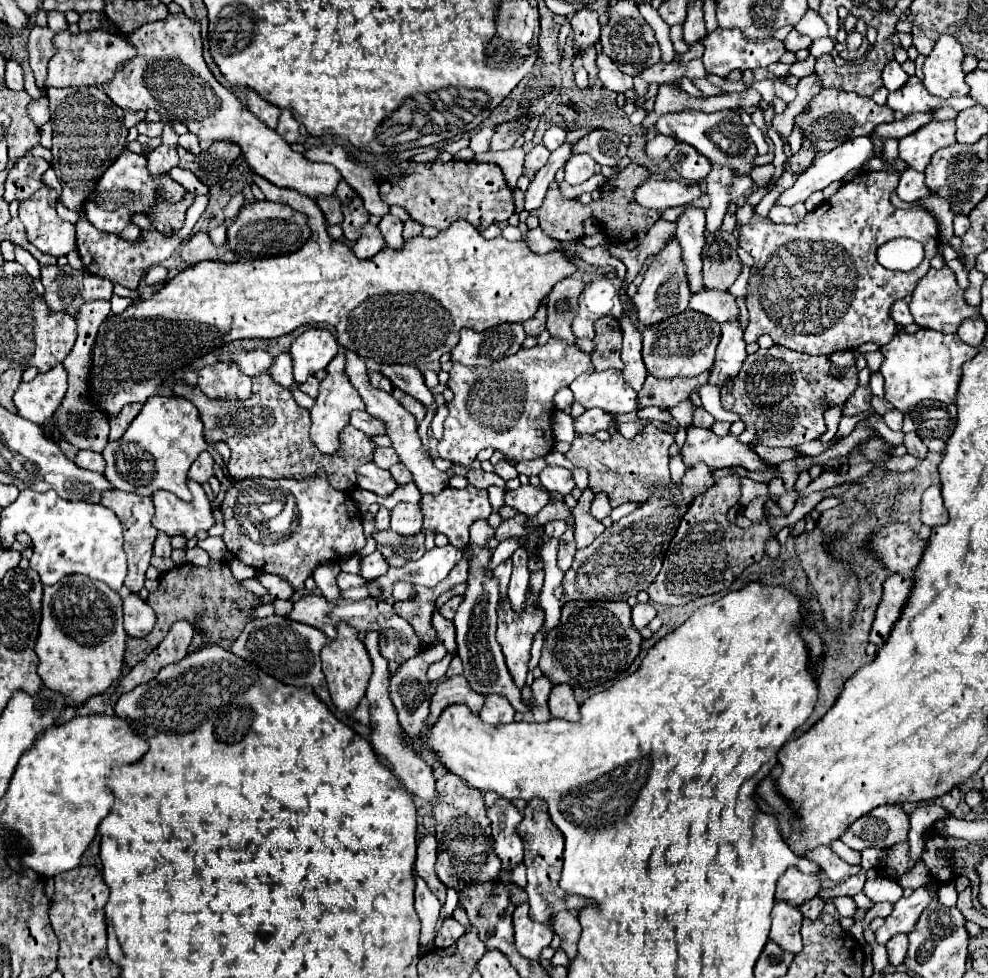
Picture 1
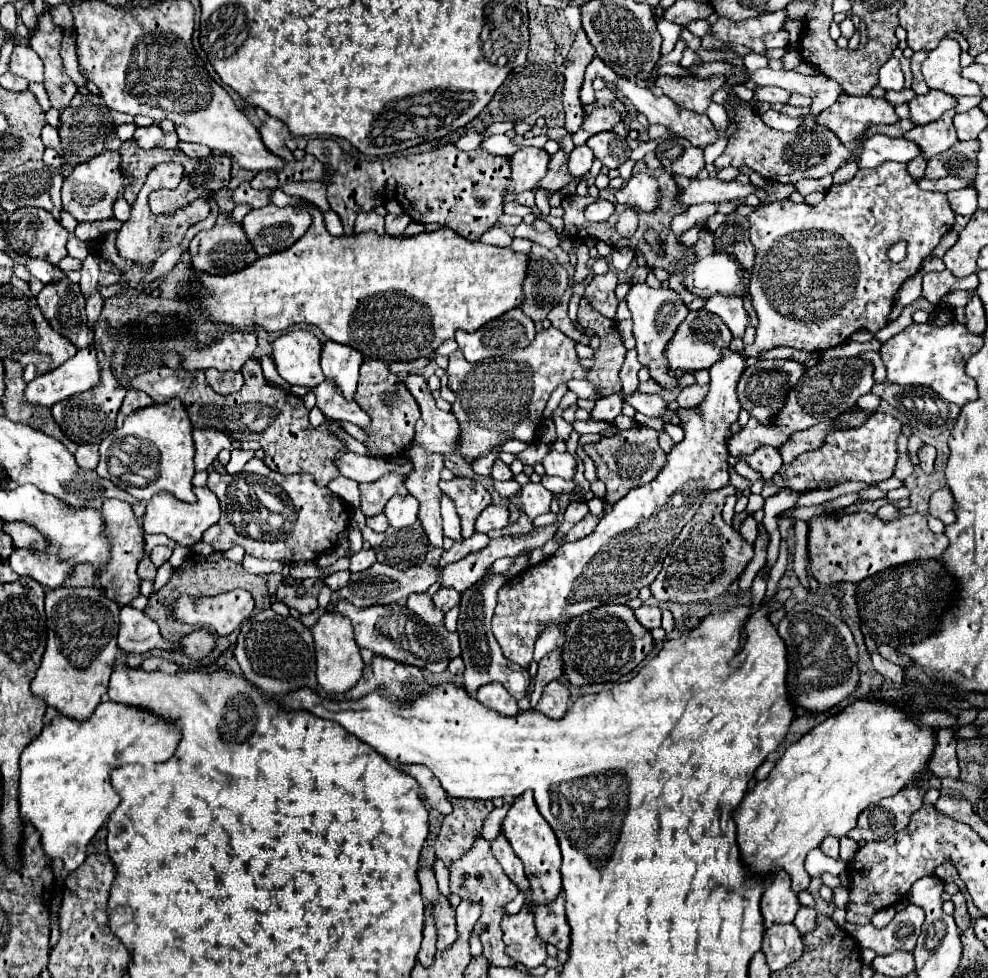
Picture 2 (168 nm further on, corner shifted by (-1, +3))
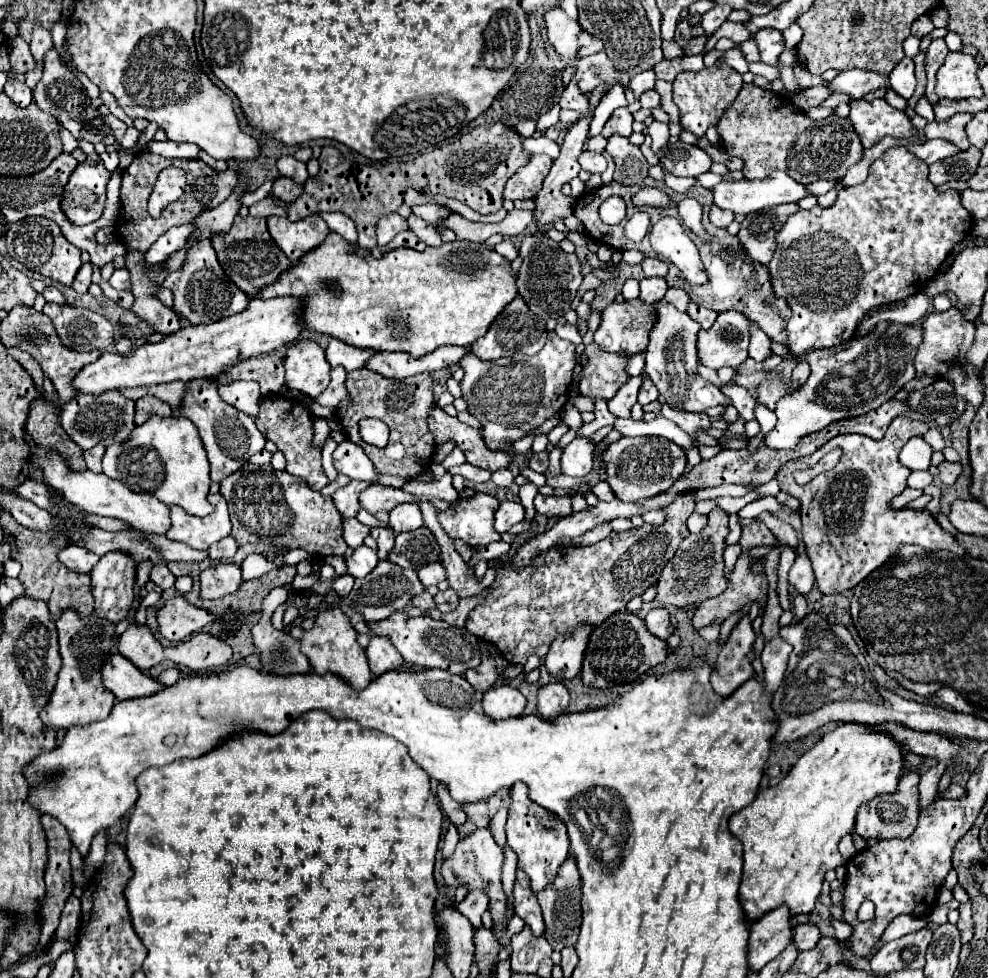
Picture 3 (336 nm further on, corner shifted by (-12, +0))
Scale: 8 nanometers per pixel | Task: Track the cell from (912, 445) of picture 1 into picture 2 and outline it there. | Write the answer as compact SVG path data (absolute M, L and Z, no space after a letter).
M923 445L919 451L917 451L917 457L919 457L919 467L925 471L925 473L931 473L933 471L933 461L935 461L935 449L931 445Z

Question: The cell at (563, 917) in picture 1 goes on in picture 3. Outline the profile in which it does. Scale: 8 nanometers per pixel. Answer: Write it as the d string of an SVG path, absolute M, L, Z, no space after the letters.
M568 854L568 860L564 860L564 866L558 868L556 880L544 888L544 892L538 894L540 906L542 906L542 914L544 914L544 922L546 922L546 932L544 938L550 942L550 946L554 950L562 950L566 946L574 946L576 938L578 938L578 930L580 930L580 922L582 922L582 908L580 908L580 872L576 868L576 860L572 854Z

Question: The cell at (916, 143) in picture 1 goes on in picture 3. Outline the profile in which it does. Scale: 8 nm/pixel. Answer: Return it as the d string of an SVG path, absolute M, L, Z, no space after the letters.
M956 114L948 120L942 120L942 122L930 122L924 132L926 132L926 138L932 140L932 138L944 138L952 144L956 144L958 148L962 150L968 150L970 148L970 142L968 142L968 136L964 132L966 124L972 120L972 114Z

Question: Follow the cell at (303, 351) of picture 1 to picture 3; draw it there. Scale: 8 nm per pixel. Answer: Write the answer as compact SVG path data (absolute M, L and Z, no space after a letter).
M300 340L286 354L286 386L304 396L316 398L330 384L330 364L314 340Z

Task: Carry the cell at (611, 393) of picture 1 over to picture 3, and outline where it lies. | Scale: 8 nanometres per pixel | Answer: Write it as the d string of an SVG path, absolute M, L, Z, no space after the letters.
M668 404L662 406L660 414L668 420L672 420L674 424L678 424L684 432L688 434L694 434L696 430L710 430L712 428L712 422L708 418L708 414L690 414L690 412L678 412L678 410L672 410Z

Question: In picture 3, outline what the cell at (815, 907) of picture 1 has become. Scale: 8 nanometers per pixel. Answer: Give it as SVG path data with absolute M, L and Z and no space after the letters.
M800 924L794 928L792 932L792 944L802 952L802 950L810 950L816 946L816 942L820 940L820 932L814 924Z

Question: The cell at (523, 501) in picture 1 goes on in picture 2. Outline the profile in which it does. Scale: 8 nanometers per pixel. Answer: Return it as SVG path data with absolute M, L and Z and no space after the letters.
M527 483L525 487L521 487L521 491L513 497L509 497L509 501L521 509L531 521L543 513L549 513L549 505L551 505L553 493L547 491L541 483Z

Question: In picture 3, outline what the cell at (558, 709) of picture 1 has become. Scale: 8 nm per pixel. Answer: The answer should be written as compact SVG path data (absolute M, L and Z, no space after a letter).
M550 682L546 686L540 686L538 698L536 698L538 716L542 716L544 720L554 720L556 716L566 712L568 702L570 702L570 694L564 684Z

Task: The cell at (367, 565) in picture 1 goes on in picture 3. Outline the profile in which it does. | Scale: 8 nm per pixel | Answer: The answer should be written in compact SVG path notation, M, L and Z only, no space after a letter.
M358 546L352 556L346 558L346 568L348 568L348 574L354 576L354 578L362 578L366 576L368 572L372 572L378 564L378 556L376 556L376 550L374 548L368 548L368 546Z

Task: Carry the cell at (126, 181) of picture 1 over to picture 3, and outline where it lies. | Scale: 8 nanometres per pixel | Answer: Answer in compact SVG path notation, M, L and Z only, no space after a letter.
M96 152L90 154L84 164L76 166L64 186L64 198L60 200L64 214L72 224L84 226L100 218L106 202L108 180L110 172L104 168Z

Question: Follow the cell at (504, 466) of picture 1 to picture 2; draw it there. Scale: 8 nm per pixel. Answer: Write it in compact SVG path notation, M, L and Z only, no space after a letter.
M497 459L495 465L493 465L493 471L491 471L491 477L493 479L499 479L499 481L505 481L505 479L511 479L513 477L513 471L509 469L507 463L503 463L501 459Z

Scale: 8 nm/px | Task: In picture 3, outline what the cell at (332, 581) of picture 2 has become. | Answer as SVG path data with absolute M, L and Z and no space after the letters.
M350 574L336 576L336 578L332 580L332 590L334 590L340 598L344 598L344 596L348 596L348 592L352 590L352 584L354 584L354 578L352 578Z

